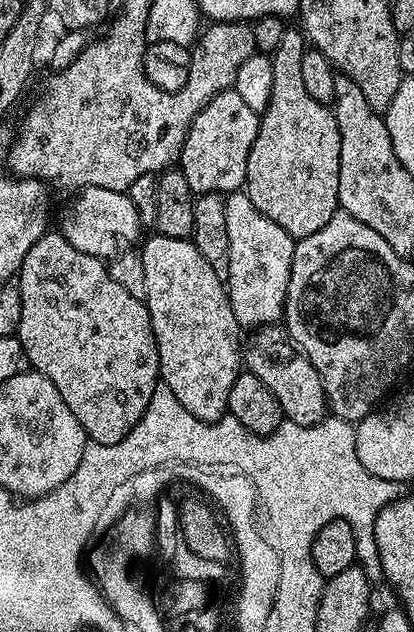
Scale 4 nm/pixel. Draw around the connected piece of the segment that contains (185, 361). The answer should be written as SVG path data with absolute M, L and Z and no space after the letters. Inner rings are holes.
M153 235L141 242L140 256L144 263L144 280L148 286L146 310L152 319L152 331L156 335L158 348L158 376L161 384L176 395L184 411L192 411L201 421L219 421L227 416L228 391L236 383L238 374L244 369L243 330L232 311L230 294L226 291L223 278L208 267L208 259L200 255L193 240L184 237Z

